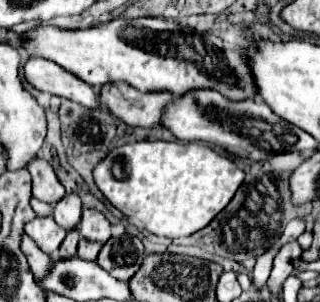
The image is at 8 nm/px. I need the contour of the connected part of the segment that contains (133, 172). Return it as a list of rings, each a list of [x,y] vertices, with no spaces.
[[[163,140],[119,146],[97,164],[97,170],[93,170],[93,174],[95,184],[115,208],[119,208],[127,218],[141,222],[149,232],[165,238],[191,236],[203,230],[231,202],[237,186],[241,186],[245,178],[245,172],[233,160],[215,152],[207,144],[179,144]]]

